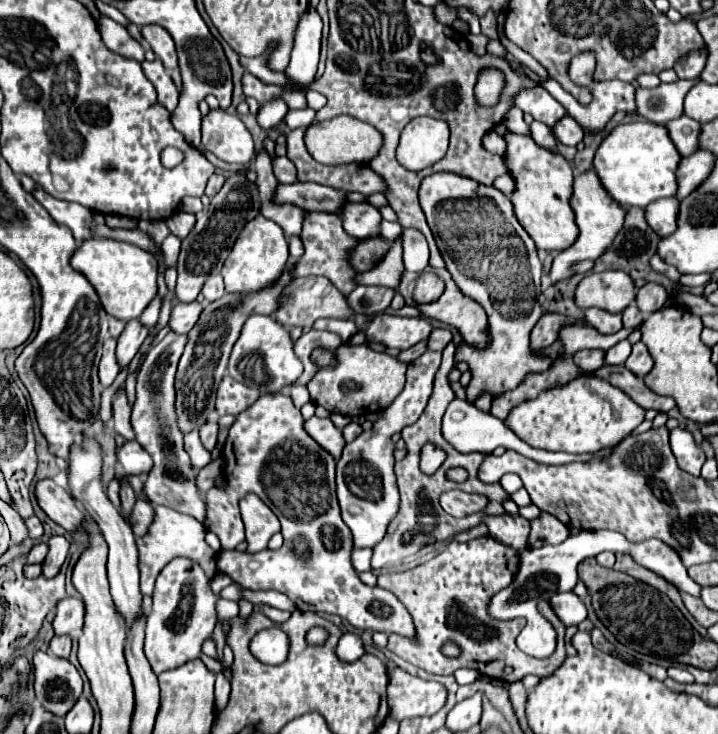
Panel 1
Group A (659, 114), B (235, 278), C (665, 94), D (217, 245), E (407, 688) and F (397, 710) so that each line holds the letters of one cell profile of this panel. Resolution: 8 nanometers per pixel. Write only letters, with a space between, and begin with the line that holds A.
A C
B
D
E F

